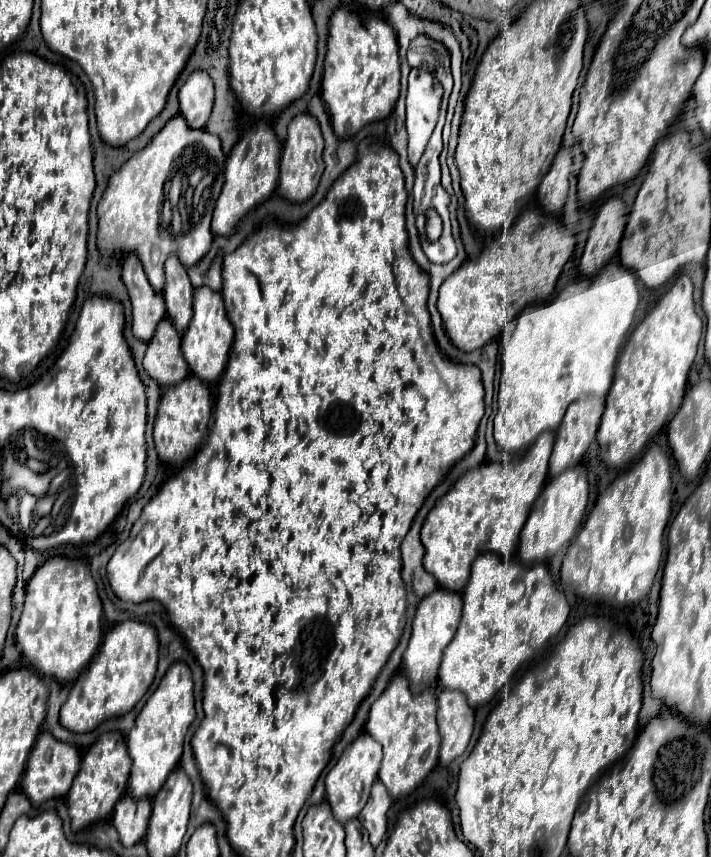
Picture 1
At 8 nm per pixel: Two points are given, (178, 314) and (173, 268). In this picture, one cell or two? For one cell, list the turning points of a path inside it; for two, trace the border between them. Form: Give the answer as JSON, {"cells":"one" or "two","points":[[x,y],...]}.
{"cells":"one","points":[[175,291]]}

